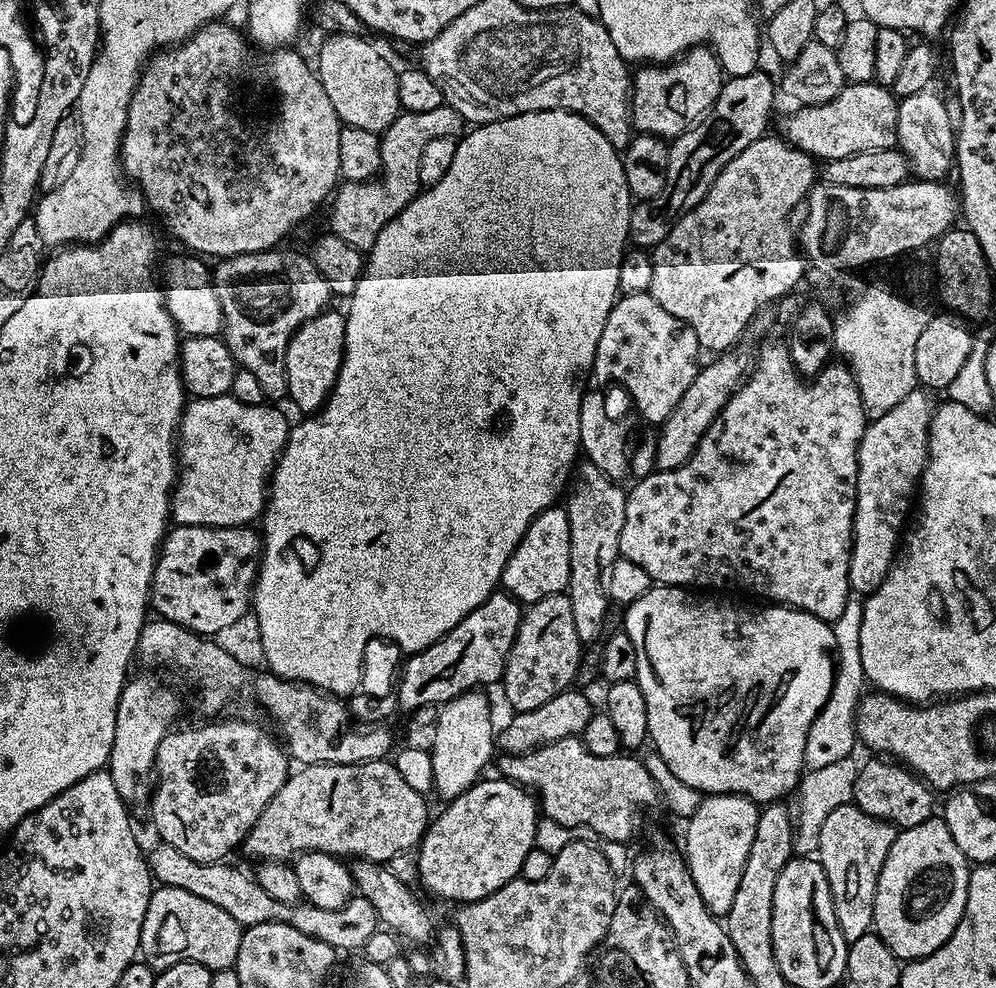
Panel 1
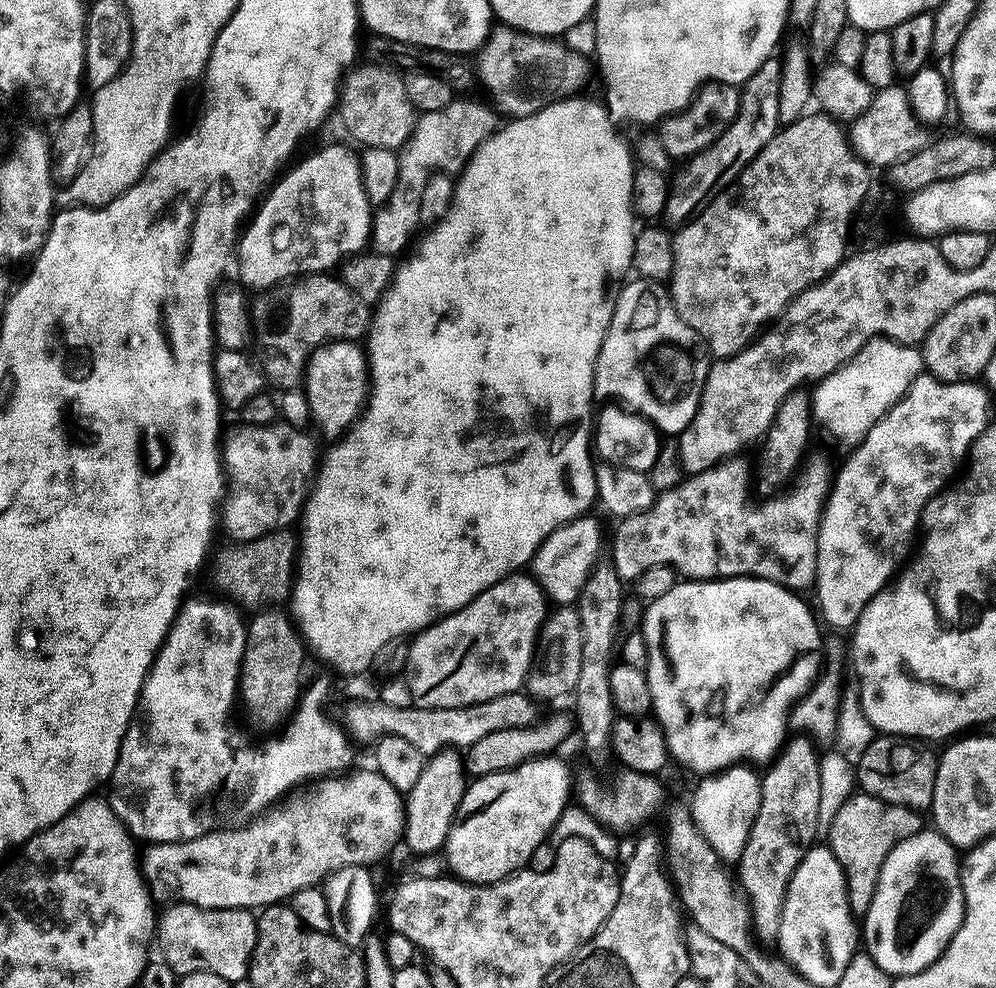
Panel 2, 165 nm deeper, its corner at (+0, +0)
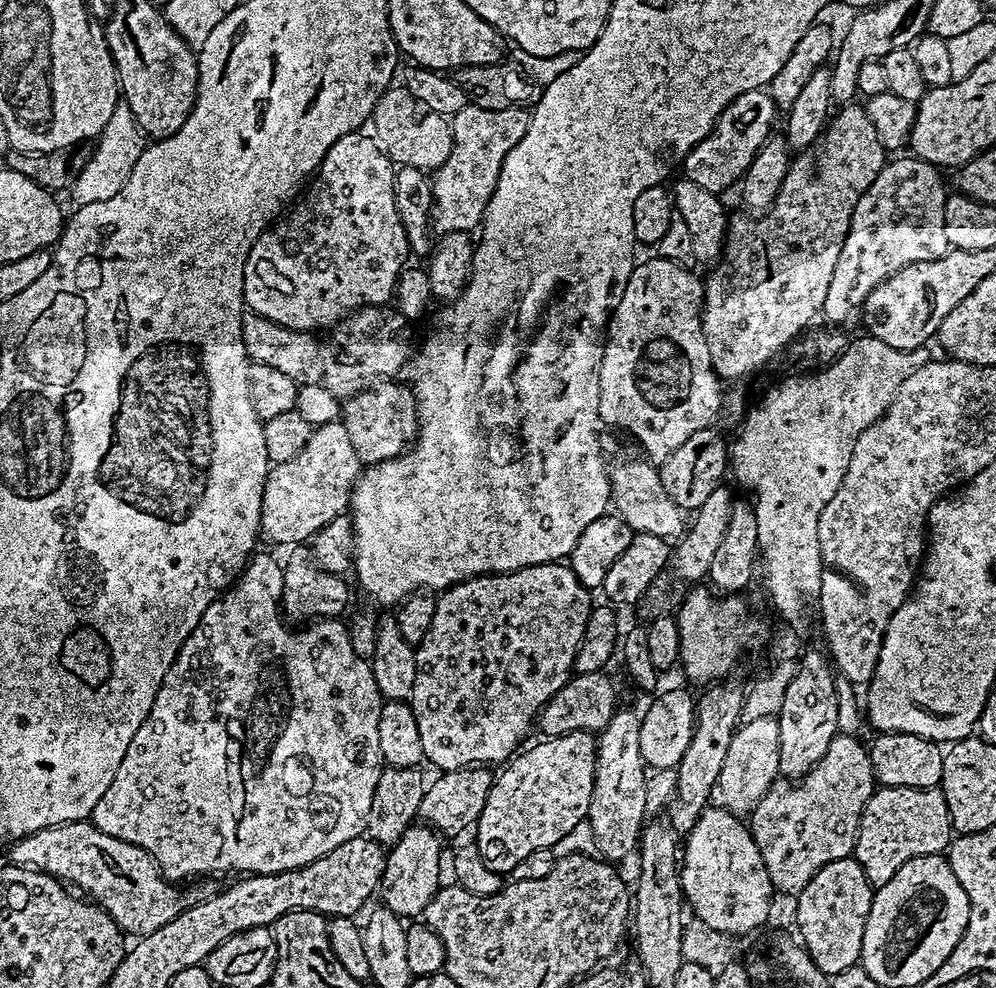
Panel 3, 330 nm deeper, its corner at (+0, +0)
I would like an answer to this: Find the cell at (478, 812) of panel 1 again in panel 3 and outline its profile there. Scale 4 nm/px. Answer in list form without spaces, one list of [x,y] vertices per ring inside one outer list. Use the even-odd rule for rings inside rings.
[[[571,732],[565,736],[553,736],[541,741],[541,744],[526,749],[524,753],[521,751],[513,755],[503,765],[504,773],[495,777],[485,798],[484,809],[474,825],[476,851],[490,870],[501,874],[514,871],[523,860],[530,859],[535,852],[540,852],[543,848],[555,849],[557,842],[566,838],[566,834],[570,834],[574,826],[585,823],[588,815],[596,765],[596,743],[593,733]]]

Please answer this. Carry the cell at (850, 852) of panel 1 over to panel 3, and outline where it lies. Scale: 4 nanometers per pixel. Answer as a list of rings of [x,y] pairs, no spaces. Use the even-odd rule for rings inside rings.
[[[877,787],[872,797],[866,802],[866,806],[860,815],[860,825],[856,830],[856,845],[854,858],[858,866],[862,866],[862,874],[866,874],[868,883],[873,889],[886,886],[890,878],[910,858],[919,856],[941,855],[951,845],[954,839],[954,829],[950,810],[946,806],[946,798],[941,794],[939,787],[935,788],[885,788]]]

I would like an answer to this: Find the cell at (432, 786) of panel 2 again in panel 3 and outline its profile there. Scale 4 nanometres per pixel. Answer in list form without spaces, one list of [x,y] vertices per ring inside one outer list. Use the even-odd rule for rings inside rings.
[[[408,826],[403,829],[403,835],[396,844],[391,845],[388,856],[388,864],[383,865],[383,875],[379,882],[378,896],[381,896],[383,907],[388,909],[397,918],[405,918],[404,916],[412,916],[408,918],[416,918],[423,913],[432,897],[438,891],[440,880],[440,840],[441,837],[437,835],[431,827],[420,826],[422,828],[414,828],[415,826]]]

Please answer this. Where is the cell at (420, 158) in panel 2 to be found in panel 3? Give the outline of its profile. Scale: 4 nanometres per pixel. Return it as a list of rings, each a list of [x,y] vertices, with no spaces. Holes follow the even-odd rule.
[[[468,103],[458,114],[451,117],[452,149],[450,154],[430,176],[431,195],[434,197],[434,228],[437,233],[467,232],[477,229],[484,210],[494,192],[498,174],[506,154],[518,146],[522,134],[528,129],[529,113],[523,107],[507,108],[506,110],[482,110]]]

